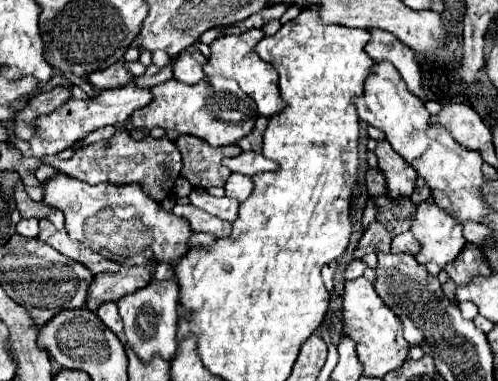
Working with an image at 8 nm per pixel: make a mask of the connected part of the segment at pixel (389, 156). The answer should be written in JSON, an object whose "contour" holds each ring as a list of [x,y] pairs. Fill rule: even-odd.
{"contour":[[[387,139],[377,143],[375,155],[377,155],[377,161],[379,161],[379,169],[387,177],[389,195],[391,197],[411,197],[415,183],[417,183],[417,173],[411,171],[401,161],[401,157],[397,157],[397,153],[393,151],[393,147],[389,145]]]}

